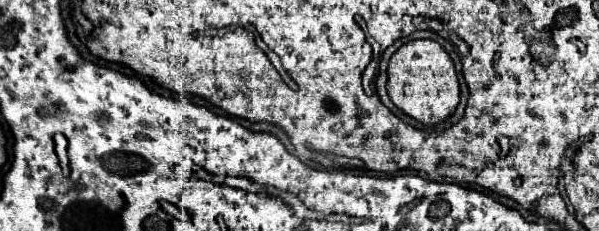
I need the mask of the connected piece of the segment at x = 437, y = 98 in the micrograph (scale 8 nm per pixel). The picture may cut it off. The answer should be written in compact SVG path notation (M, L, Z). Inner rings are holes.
M415 39L401 45L389 61L387 75L387 93L391 101L419 123L437 125L449 119L459 105L461 91L455 65L447 51L433 39Z

